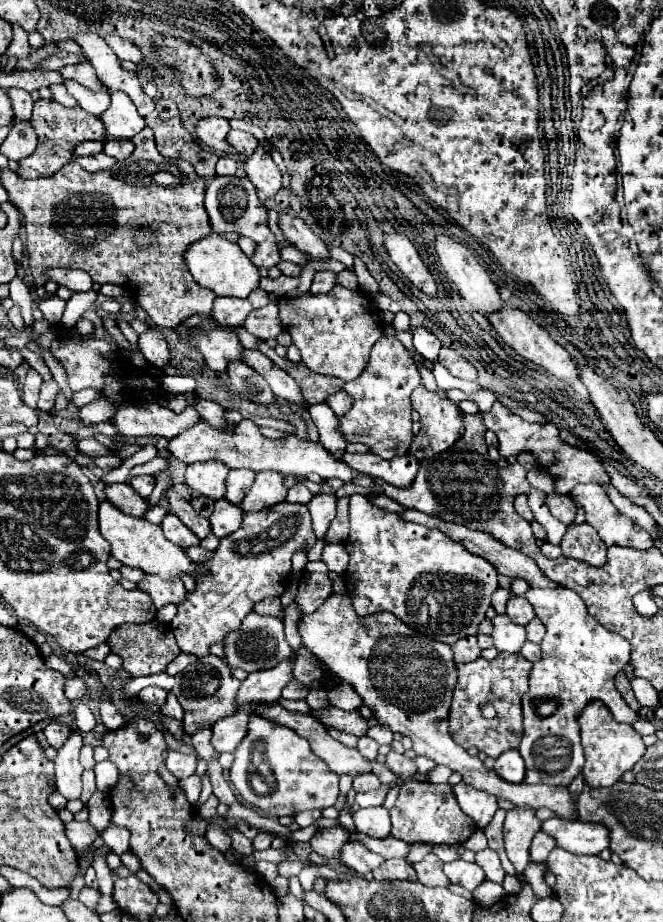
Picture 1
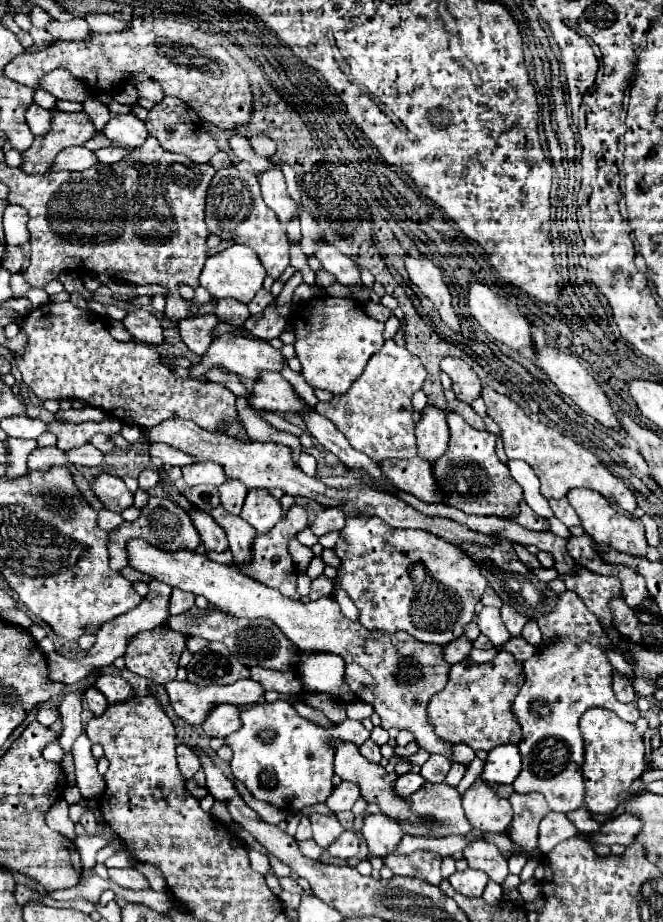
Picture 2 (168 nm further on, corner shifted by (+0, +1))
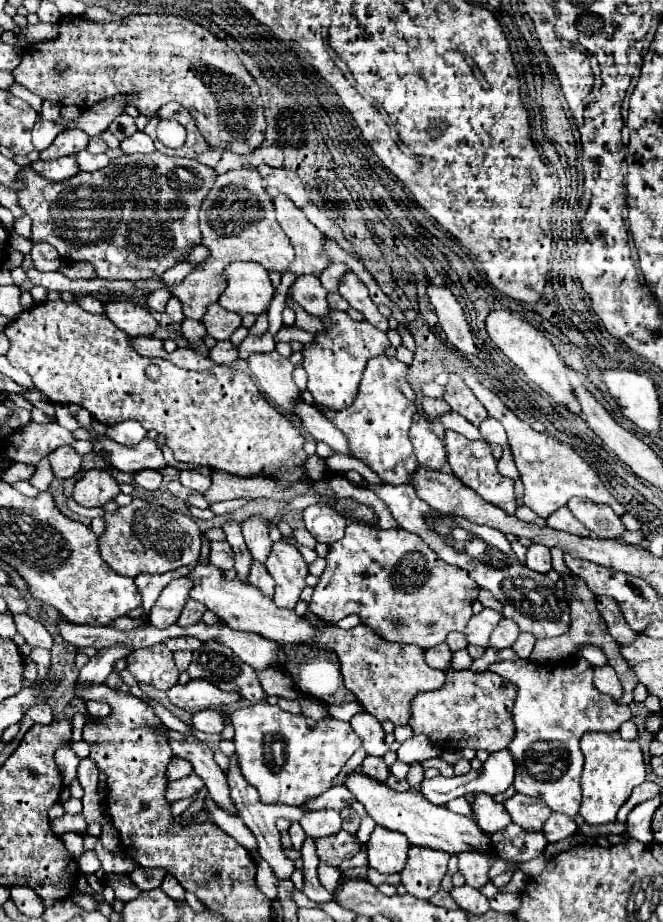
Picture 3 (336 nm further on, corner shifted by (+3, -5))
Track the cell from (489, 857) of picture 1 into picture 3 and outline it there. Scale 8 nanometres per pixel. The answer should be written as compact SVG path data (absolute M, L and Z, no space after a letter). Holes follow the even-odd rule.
M460 852L458 854L458 866L460 872L466 878L466 884L480 888L486 882L490 882L488 870L492 866L492 860L486 854L478 854L478 852Z

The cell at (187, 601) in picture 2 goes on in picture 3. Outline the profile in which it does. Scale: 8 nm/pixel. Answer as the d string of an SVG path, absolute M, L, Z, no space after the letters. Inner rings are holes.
M188 600L180 618L178 618L178 626L192 626L194 622L202 620L202 614L206 612L206 606L202 606L200 602L194 602L194 600Z

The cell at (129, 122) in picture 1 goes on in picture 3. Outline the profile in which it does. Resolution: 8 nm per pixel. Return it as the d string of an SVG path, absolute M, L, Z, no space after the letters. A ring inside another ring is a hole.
M136 132L134 136L130 136L130 138L126 138L124 142L122 142L122 152L124 154L136 154L136 152L144 152L144 154L150 154L150 152L154 152L156 150L156 146L154 146L154 142L152 142L152 138L148 136L148 134L144 134L144 132Z

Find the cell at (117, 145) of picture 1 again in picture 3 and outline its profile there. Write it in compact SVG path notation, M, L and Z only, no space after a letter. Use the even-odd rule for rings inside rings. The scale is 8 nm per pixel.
M82 150L82 154L76 156L76 162L78 162L80 172L96 172L102 166L106 166L110 162L110 158L106 154L90 154L90 152Z

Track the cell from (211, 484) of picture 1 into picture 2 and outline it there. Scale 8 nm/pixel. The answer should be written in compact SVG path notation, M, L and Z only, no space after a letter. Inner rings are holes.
M195 462L183 468L183 480L187 482L187 486L199 486L199 484L219 486L221 482L225 482L225 470L213 462Z

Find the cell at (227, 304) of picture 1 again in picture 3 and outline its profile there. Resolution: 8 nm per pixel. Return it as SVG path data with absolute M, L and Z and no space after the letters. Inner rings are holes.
M214 304L206 310L206 318L202 318L206 332L216 340L228 340L236 328L242 324L242 318L234 312L224 310L220 304Z

